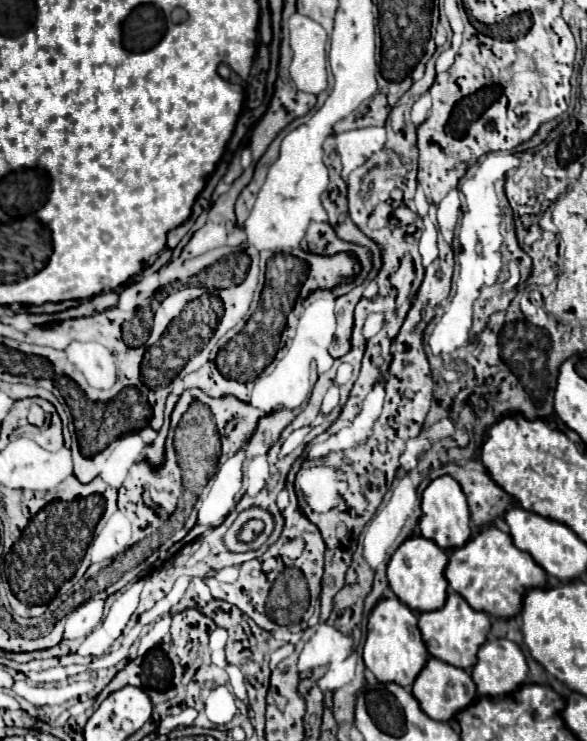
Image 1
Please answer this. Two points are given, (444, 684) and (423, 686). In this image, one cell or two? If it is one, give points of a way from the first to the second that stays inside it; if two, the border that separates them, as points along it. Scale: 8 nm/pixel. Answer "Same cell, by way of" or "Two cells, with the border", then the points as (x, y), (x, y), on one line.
Same cell, by way of (433, 684)

